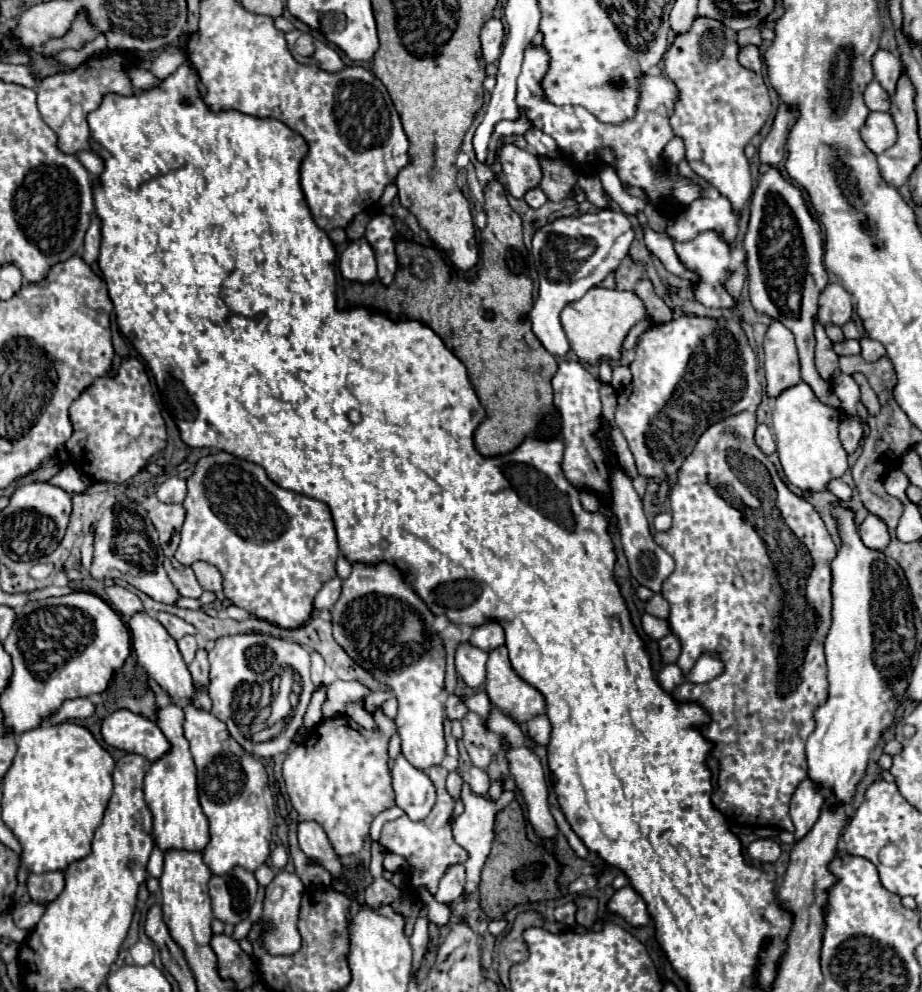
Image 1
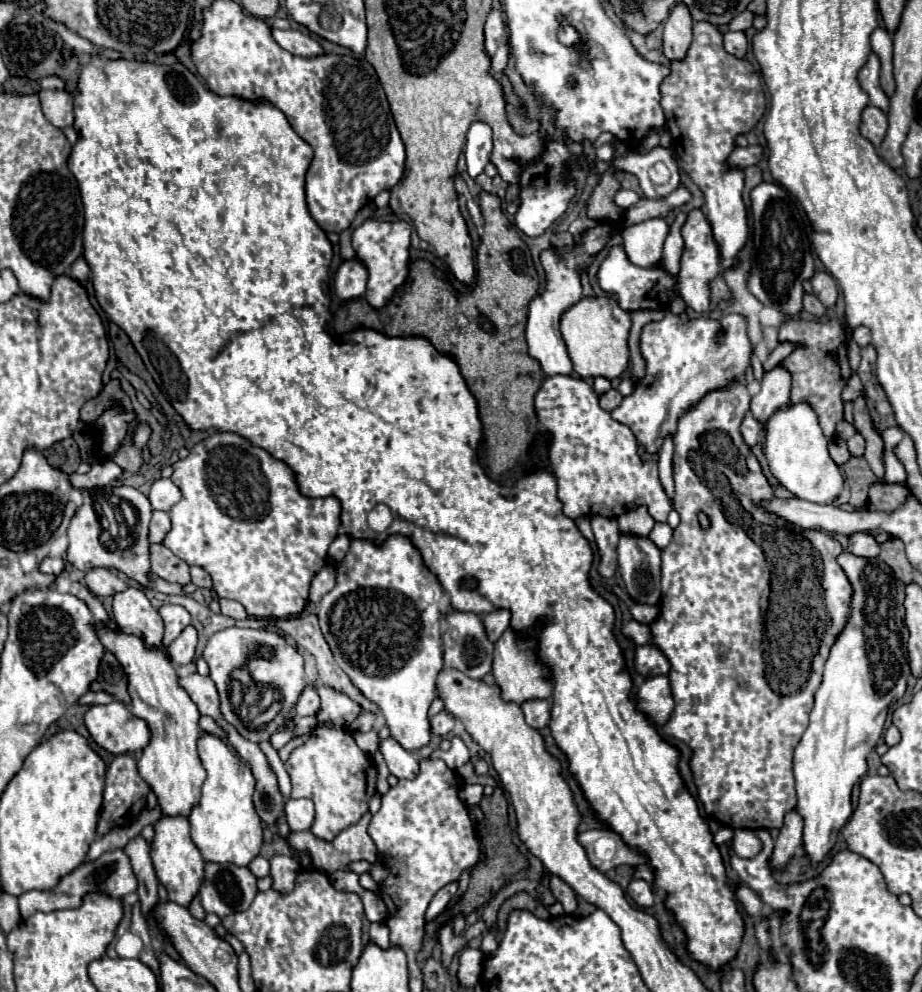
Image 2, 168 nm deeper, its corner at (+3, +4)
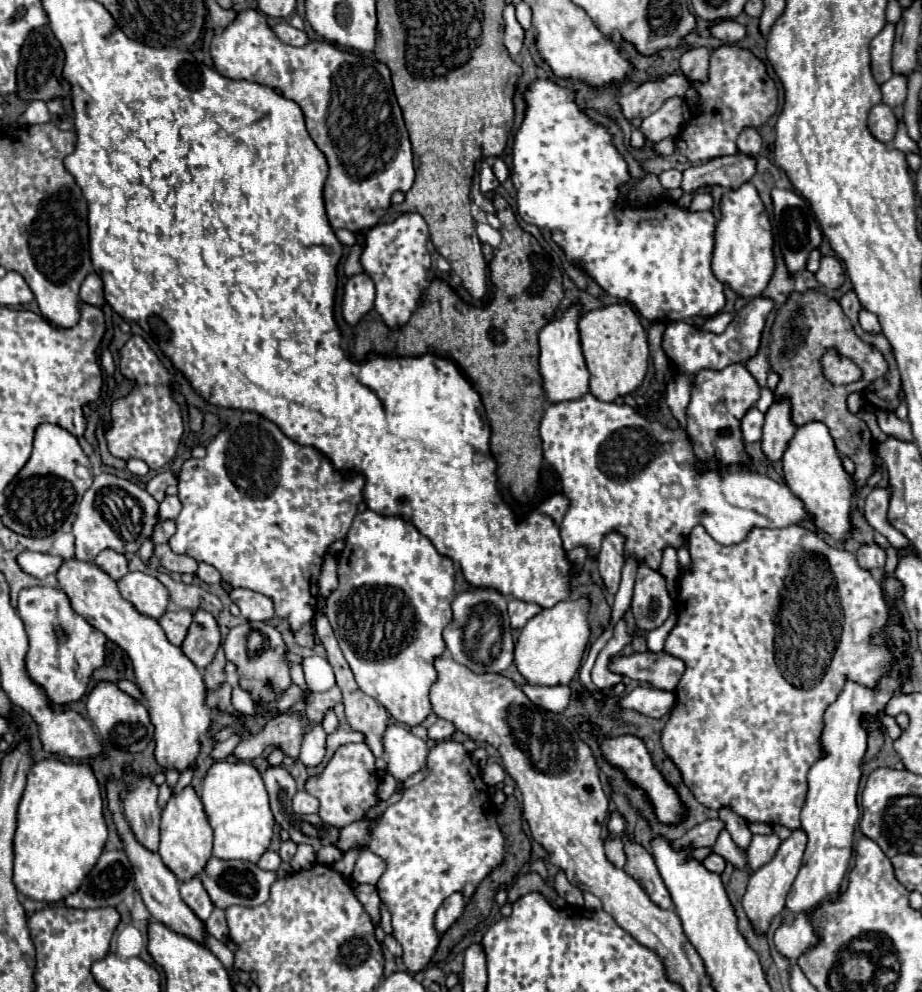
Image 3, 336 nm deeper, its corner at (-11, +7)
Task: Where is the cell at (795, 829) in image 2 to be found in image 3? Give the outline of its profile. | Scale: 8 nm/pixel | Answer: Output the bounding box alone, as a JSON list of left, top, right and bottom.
[741,831,803,935]

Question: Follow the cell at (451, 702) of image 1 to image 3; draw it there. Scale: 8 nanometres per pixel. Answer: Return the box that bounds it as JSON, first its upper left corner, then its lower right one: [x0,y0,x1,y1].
[429,719,455,741]

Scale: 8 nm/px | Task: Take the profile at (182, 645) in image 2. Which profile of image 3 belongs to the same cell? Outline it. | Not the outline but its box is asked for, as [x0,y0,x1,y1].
[183,609,221,669]

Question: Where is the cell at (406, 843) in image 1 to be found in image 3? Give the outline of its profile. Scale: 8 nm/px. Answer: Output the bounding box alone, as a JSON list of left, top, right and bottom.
[369,741,503,973]

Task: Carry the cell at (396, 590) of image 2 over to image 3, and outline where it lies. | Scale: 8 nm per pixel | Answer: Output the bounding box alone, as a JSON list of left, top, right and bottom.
[325,509,455,727]

